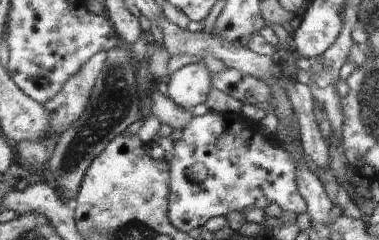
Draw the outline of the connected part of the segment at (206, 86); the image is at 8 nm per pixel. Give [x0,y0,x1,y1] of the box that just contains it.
[168,61,214,111]

